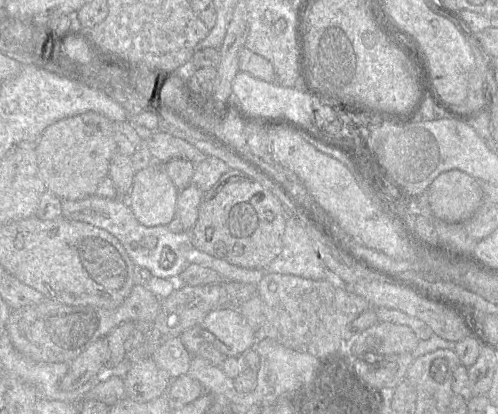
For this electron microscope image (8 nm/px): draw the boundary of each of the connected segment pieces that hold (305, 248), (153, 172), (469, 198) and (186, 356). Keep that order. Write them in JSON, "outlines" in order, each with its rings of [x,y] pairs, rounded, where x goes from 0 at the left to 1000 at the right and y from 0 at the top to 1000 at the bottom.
{"outlines":[[[[586,524],[574,534],[564,609],[538,640],[532,659],[580,662],[629,676],[663,669],[618,565]]],[[[307,389],[295,406],[271,418],[265,452],[253,488],[267,510],[273,529],[293,548],[337,543],[353,522],[357,459],[327,408],[325,396]]],[[[924,411],[886,418],[859,452],[865,512],[900,539],[940,531],[966,495],[968,476],[964,437]]],[[[361,814],[335,821],[305,857],[313,882],[345,915],[378,901],[386,862]]]]}

